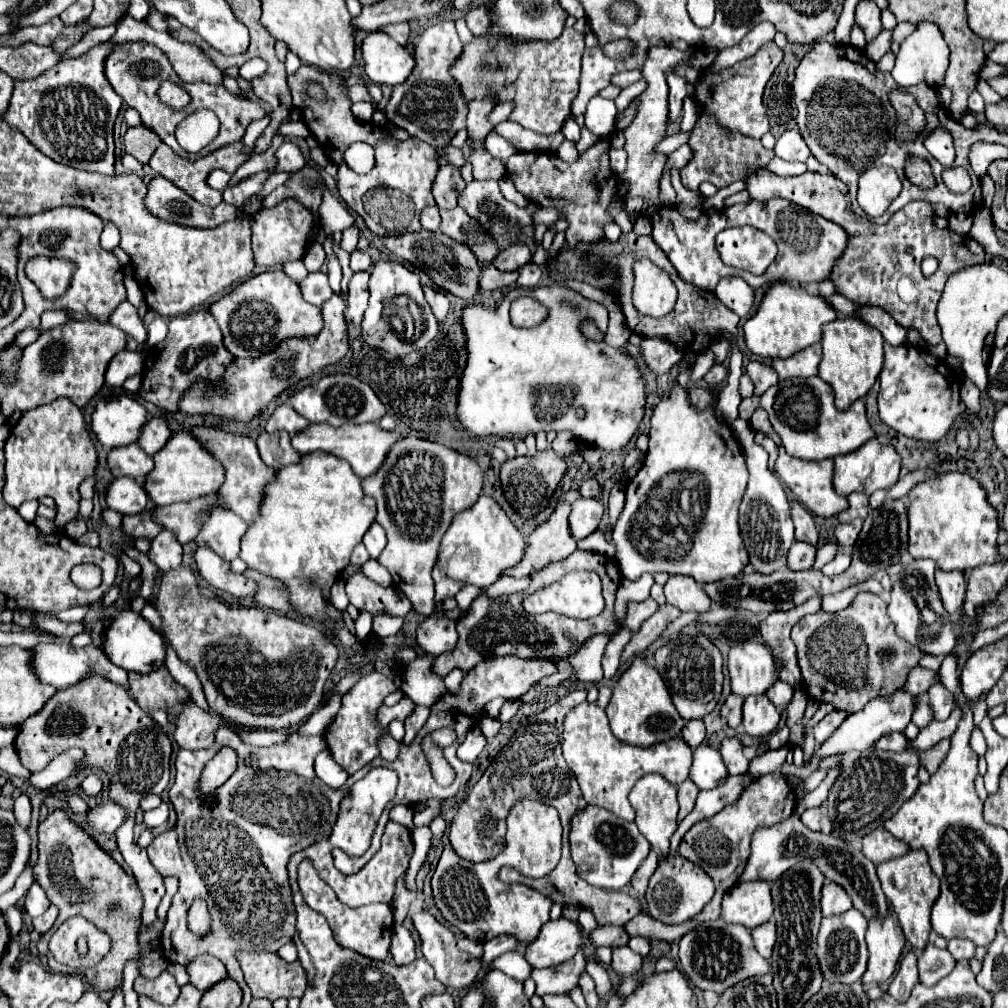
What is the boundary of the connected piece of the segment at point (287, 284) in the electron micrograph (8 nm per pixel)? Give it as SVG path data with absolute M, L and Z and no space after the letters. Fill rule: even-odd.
M274 268L270 272L248 278L236 290L210 304L210 312L224 334L224 346L236 358L262 356L284 338L316 336L324 326L320 308L304 302L298 284L288 278L282 268Z

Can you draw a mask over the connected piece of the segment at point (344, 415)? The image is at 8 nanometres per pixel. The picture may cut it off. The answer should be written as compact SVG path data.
M332 374L332 376L318 380L312 386L306 386L304 390L300 390L298 394L294 394L290 398L290 404L308 422L322 422L322 424L330 424L330 426L378 422L386 414L384 404L372 392L372 388L348 374Z

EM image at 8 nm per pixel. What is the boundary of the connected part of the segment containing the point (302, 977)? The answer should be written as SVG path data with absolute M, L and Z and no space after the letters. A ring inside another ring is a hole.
M238 950L236 960L242 966L244 980L250 986L254 998L300 998L306 990L306 970L298 960L288 964L274 952L246 950Z

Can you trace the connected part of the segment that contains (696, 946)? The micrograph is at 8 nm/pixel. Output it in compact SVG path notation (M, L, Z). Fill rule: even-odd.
M724 920L702 922L696 930L686 934L680 940L678 956L682 972L688 976L688 980L692 980L692 984L700 990L712 990L716 994L722 994L740 980L768 974L768 960L756 952L750 930L740 924L726 924Z

